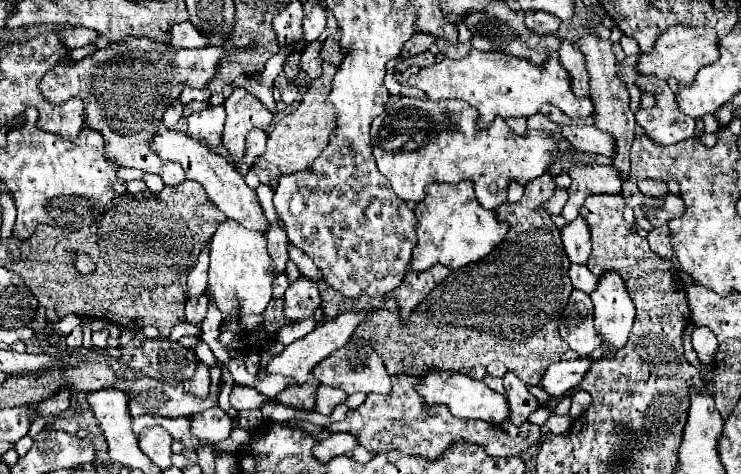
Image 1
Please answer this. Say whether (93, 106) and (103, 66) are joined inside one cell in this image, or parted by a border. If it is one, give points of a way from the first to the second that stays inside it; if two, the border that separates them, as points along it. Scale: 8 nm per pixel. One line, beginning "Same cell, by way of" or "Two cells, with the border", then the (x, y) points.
Same cell, by way of (104, 101)

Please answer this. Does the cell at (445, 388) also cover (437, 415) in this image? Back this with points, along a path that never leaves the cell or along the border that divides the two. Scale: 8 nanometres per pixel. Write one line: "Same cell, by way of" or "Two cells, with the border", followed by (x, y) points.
Two cells, with the border (423, 396), (427, 409), (430, 409), (432, 406), (444, 405), (447, 406), (449, 408), (449, 411), (457, 418)

